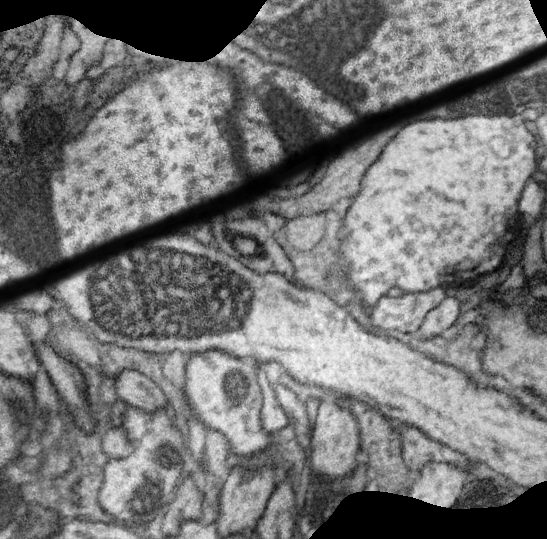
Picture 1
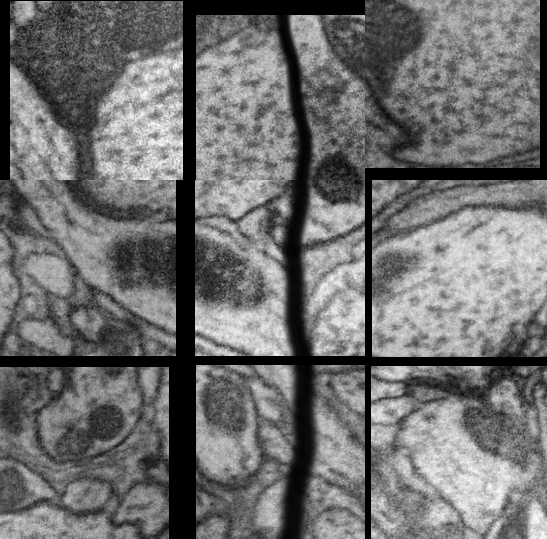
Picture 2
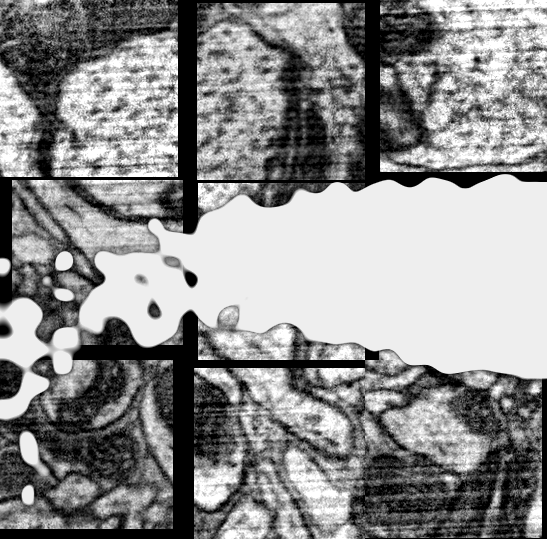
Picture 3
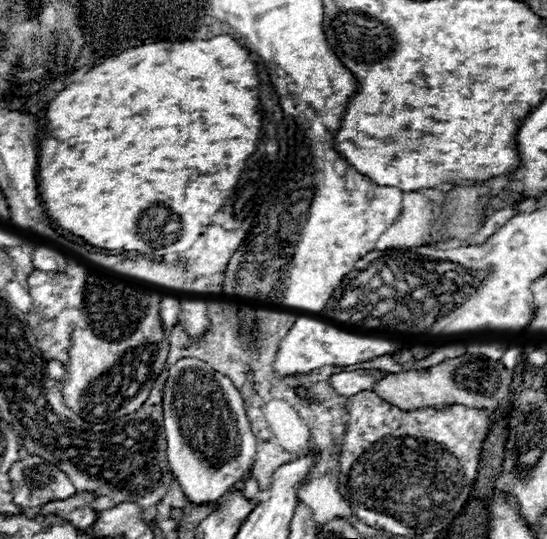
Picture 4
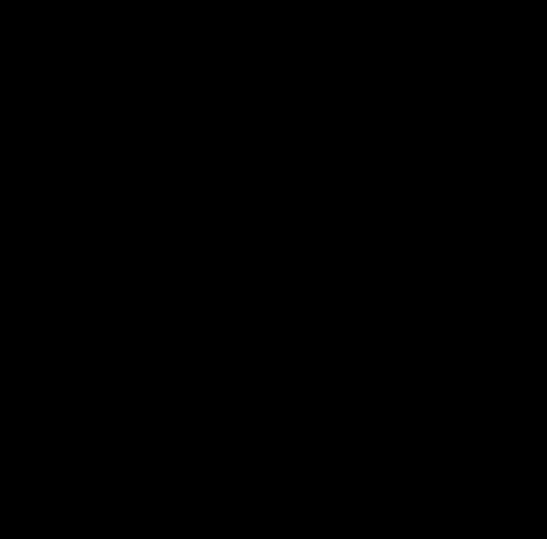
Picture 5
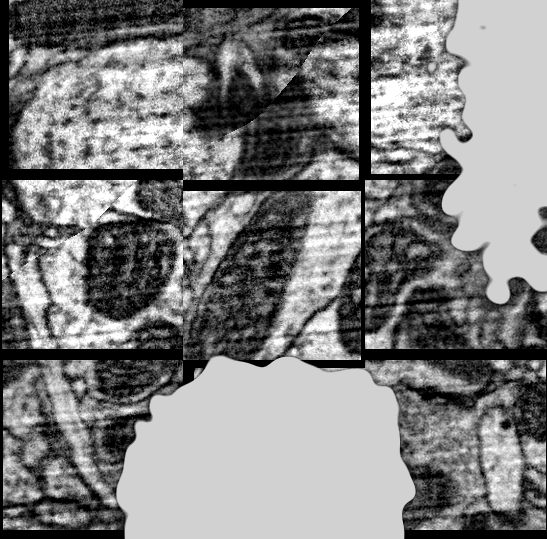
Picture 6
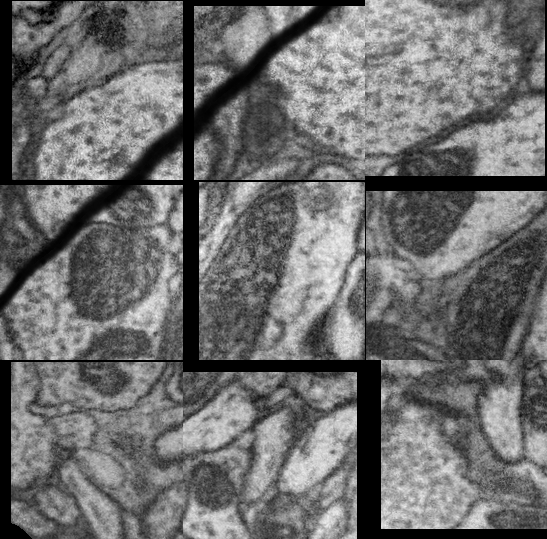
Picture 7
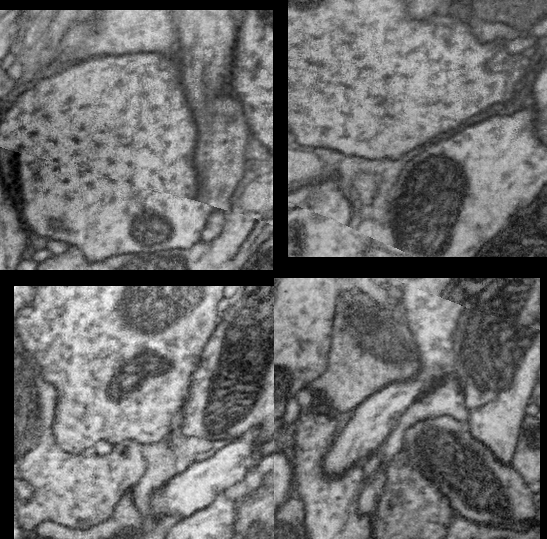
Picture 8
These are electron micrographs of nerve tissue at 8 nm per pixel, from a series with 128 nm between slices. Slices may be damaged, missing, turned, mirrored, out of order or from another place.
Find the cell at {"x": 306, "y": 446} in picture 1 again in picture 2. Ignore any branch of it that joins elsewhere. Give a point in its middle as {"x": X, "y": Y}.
{"x": 269, "y": 403}

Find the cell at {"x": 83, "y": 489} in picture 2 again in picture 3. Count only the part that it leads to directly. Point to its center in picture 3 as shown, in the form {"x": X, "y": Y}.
{"x": 75, "y": 494}

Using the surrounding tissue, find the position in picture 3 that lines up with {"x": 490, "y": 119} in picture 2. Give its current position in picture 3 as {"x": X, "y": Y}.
{"x": 528, "y": 123}

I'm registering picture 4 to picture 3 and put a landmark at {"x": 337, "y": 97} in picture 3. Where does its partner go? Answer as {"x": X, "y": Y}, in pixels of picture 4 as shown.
{"x": 320, "y": 103}

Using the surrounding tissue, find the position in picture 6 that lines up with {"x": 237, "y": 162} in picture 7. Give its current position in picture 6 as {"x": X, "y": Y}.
{"x": 247, "y": 171}

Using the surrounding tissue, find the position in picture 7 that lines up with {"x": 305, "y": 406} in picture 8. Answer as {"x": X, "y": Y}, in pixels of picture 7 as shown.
{"x": 284, "y": 396}

